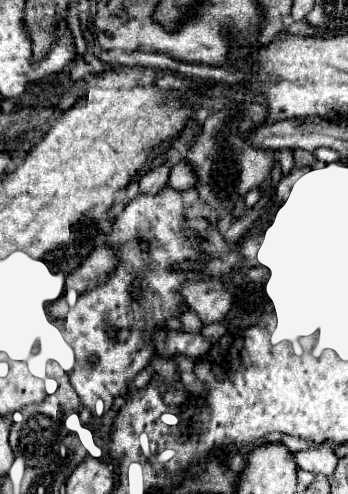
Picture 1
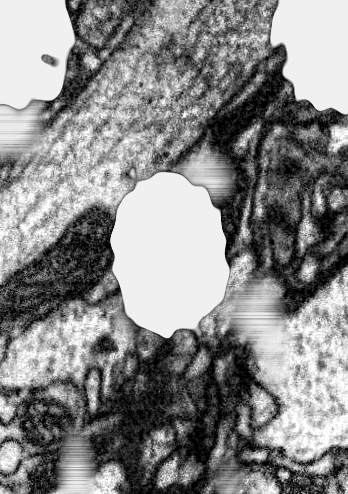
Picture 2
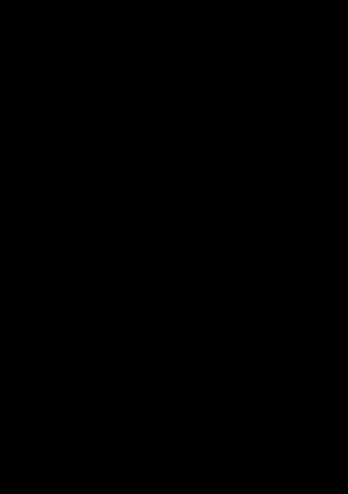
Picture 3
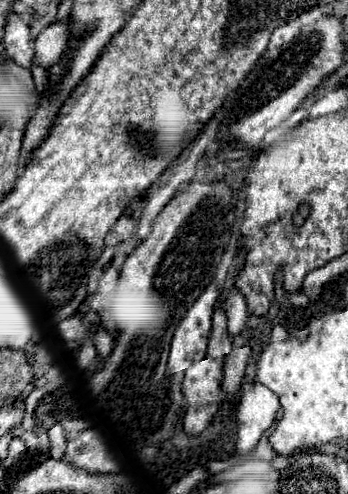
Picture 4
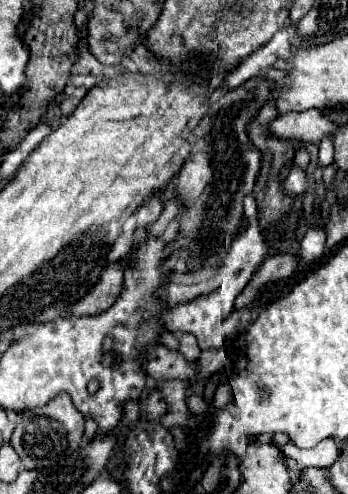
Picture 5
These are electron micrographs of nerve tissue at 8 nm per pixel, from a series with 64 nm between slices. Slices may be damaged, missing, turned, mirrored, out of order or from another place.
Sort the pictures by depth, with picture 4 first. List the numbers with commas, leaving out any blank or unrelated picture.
4, 2, 5, 1

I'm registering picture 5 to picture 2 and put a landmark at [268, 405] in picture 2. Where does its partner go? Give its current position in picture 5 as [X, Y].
[267, 392]

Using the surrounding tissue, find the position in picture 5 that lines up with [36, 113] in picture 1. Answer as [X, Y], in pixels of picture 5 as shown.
[37, 117]

